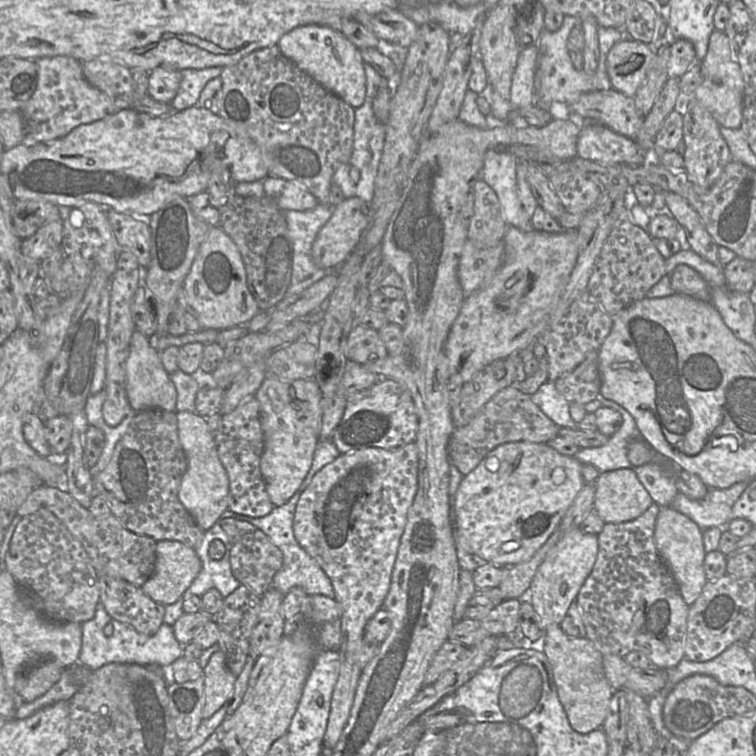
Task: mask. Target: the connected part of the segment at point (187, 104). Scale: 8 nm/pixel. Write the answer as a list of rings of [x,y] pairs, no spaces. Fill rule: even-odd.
[[[223,67],[181,70],[181,82],[175,98],[171,101],[172,111],[182,111],[196,106],[201,91],[208,81],[220,77]]]

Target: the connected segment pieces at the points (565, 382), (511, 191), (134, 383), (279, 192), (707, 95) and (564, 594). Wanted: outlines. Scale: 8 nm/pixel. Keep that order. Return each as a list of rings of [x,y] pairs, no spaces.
[[[593,351],[572,371],[560,376],[555,388],[570,403],[584,405],[600,397],[600,374],[598,352]]]
[[[501,149],[488,150],[480,178],[496,194],[507,227],[529,232],[534,228],[518,197],[517,165],[518,159],[513,154]]]
[[[137,329],[132,334],[130,352],[126,361],[126,393],[135,412],[148,409],[177,411],[175,385],[162,364],[160,353],[151,345],[148,337]]]
[[[268,175],[262,182],[265,196],[284,211],[306,211],[318,205],[317,199],[294,181]]]
[[[715,29],[708,41],[707,52],[700,63],[701,83],[696,88],[695,98],[720,126],[740,129],[743,111],[744,80],[740,66],[733,54],[728,37]]]
[[[581,527],[566,532],[557,544],[548,552],[538,567],[526,598],[542,621],[543,629],[550,624],[560,624],[568,615],[570,605],[576,601],[577,595],[585,580],[590,575],[598,554],[598,537],[585,533]]]

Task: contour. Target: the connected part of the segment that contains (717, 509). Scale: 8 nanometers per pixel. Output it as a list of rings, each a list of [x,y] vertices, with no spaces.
[[[739,482],[727,489],[709,489],[701,500],[692,500],[677,493],[668,507],[691,519],[701,529],[710,527],[726,528],[731,510],[749,482]]]

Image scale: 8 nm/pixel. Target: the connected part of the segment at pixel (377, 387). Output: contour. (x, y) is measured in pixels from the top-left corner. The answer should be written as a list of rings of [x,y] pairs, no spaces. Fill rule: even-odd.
[[[390,378],[346,396],[343,417],[330,436],[341,454],[366,448],[397,449],[415,441],[418,416],[409,391]]]

